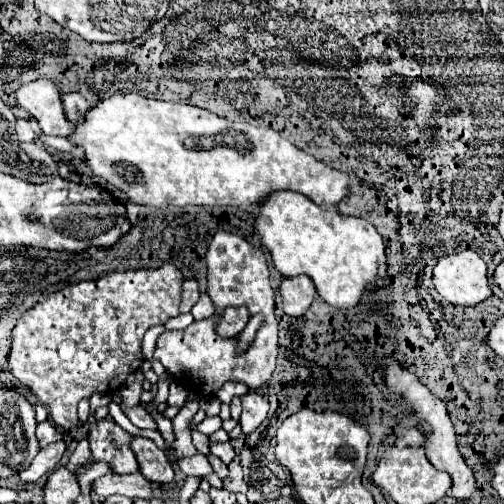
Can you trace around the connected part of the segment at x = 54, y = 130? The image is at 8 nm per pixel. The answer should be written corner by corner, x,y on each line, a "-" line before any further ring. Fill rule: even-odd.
39,78
33,82
21,84
19,90
15,92
15,100
33,118
37,118
37,122
45,134
53,134
53,136
71,134
73,124
65,118
59,90
51,80

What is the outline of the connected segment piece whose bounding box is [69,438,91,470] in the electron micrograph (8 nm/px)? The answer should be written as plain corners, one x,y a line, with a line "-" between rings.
83,438
79,444
77,444
77,448
73,450
73,454
71,454
71,458
69,458
69,468
71,470
75,470
79,464
83,464
83,462
87,462
87,458
91,458
91,452
89,452
89,440
87,438

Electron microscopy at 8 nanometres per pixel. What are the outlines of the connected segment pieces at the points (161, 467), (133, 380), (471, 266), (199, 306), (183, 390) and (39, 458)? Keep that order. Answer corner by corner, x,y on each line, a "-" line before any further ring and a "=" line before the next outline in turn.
133,438
131,442
131,448
137,456
137,462
139,462
139,468
141,468
141,474
151,480
151,482
157,482
157,484
169,484
175,480
175,472
169,464
169,460
165,458
163,450
159,450
155,446
153,440
149,438
=
137,370
137,372
133,372
133,374
127,378
127,382
119,388
119,390
121,390
121,396
123,396
121,406
129,408
129,406
137,406
137,404
139,404
141,384
143,384
143,372
=
473,250
439,258
433,270
433,286
447,302
457,306
477,306
493,294
487,264
=
203,292
203,294
201,294
201,298
199,298
199,302
193,306
191,314
193,314
193,318
195,318
195,320
209,318
209,316
213,314
213,302
211,302
211,298
209,298
209,294
207,294
207,292
=
172,381
169,386
167,404
169,406
182,407
188,397
189,390
178,381
=
53,442
53,444
45,446
45,448
41,448
39,454
33,458
33,464
27,470
19,472
19,478
23,482
39,480
43,474
51,472
59,464
63,452
65,452
65,442

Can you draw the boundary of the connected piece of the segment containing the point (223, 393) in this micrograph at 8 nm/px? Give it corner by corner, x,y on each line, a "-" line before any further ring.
227,382
219,392
217,392
217,398
223,402
223,404
231,404
231,400
235,396
243,396
245,392
249,392
249,388
241,382

